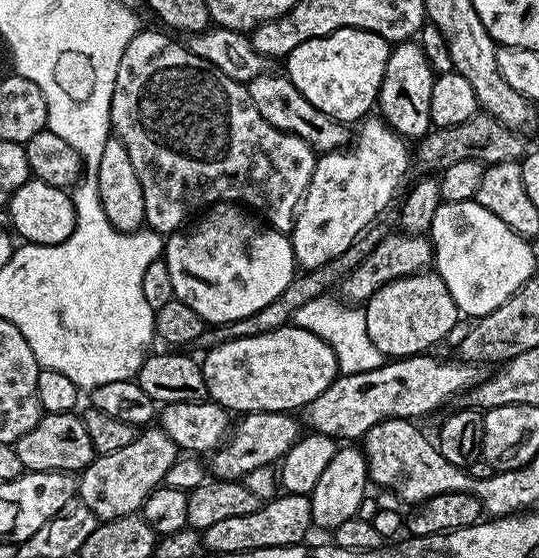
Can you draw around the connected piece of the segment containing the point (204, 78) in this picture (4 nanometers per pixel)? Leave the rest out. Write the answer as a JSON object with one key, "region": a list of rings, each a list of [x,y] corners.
{"region":[[[139,30],[135,34],[135,38],[131,38],[131,42],[127,42],[127,50],[123,50],[123,58],[119,62],[119,74],[115,78],[109,123],[112,135],[121,140],[123,146],[127,146],[127,155],[135,165],[135,174],[139,174],[139,186],[143,186],[145,224],[152,231],[172,234],[178,231],[194,214],[200,213],[214,204],[240,202],[252,209],[254,213],[264,217],[272,227],[286,234],[292,233],[293,224],[297,221],[297,209],[305,199],[305,191],[309,189],[311,174],[317,165],[318,153],[314,152],[310,144],[303,142],[303,138],[292,136],[289,132],[281,132],[275,126],[271,126],[263,118],[263,114],[259,114],[259,110],[255,110],[255,102],[251,102],[251,94],[246,85],[227,78],[227,74],[223,74],[218,68],[211,66],[211,62],[199,58],[182,41],[180,44],[179,41],[172,40],[171,37],[164,36],[161,32]]]}

